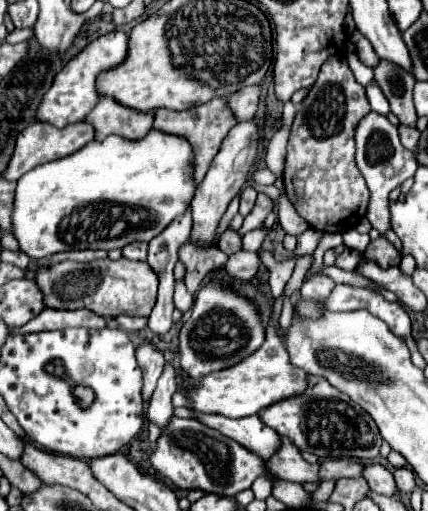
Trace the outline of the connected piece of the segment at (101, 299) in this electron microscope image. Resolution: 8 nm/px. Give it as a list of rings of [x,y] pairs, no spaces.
[[[93,260],[93,262],[61,262],[53,268],[41,268],[37,272],[37,284],[41,286],[45,306],[51,308],[87,308],[95,314],[115,318],[119,314],[127,316],[149,316],[155,298],[159,278],[147,262],[133,262],[133,260]]]

